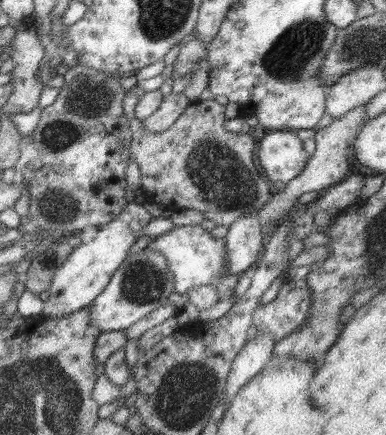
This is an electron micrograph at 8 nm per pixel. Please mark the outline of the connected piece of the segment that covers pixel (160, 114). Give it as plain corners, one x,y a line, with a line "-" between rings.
170,93
163,97
160,107
157,107
157,110
150,117
141,121
143,131
160,135
175,123
175,120
192,102
187,100
182,93
177,95

